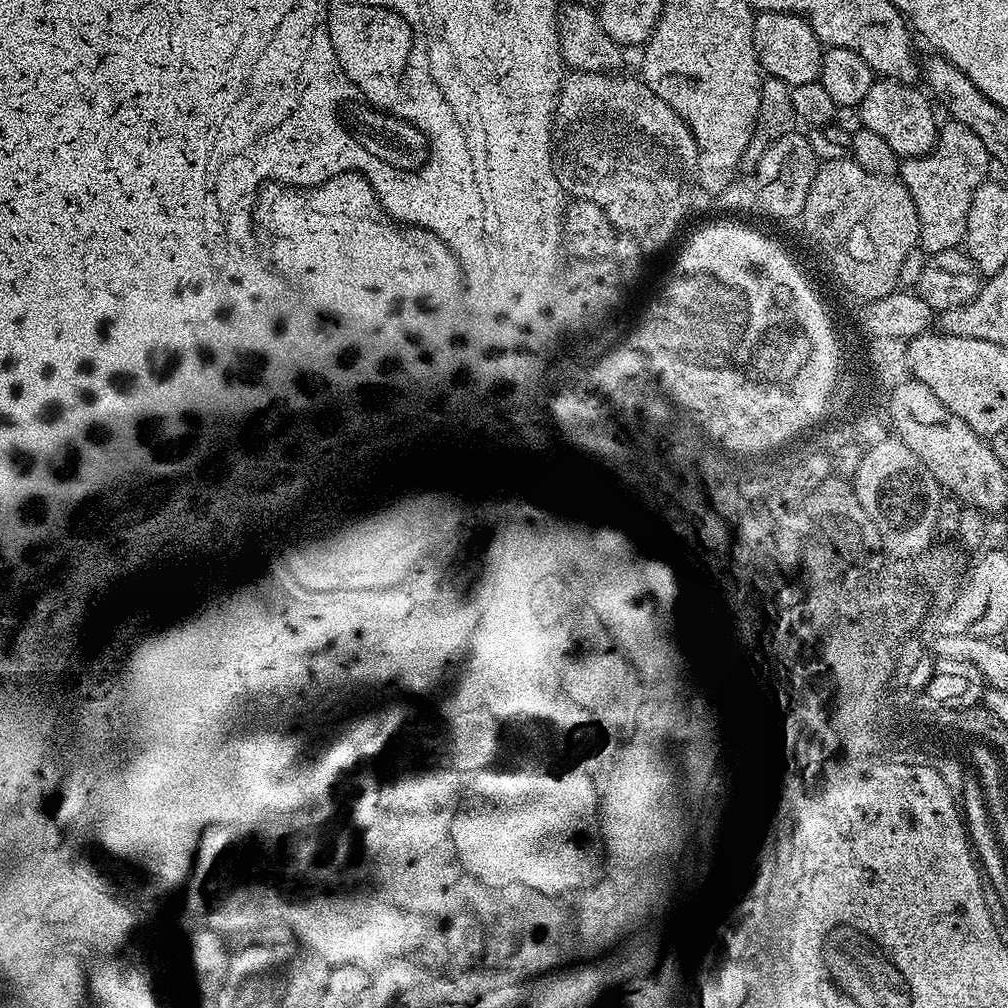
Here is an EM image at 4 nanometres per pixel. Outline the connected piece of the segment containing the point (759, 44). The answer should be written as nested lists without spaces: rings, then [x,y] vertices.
[[[760,12],[754,22],[754,50],[761,69],[787,84],[814,82],[820,78],[824,52],[820,39],[801,16],[789,12]]]

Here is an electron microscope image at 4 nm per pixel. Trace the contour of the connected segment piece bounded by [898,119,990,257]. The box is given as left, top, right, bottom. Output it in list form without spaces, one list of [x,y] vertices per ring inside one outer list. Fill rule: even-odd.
[[[954,119],[939,129],[936,144],[925,156],[913,156],[901,163],[898,179],[906,186],[914,206],[918,210],[920,223],[920,242],[929,257],[945,256],[960,252],[968,233],[970,202],[978,190],[989,179],[988,164],[990,157],[982,138],[962,126]]]

